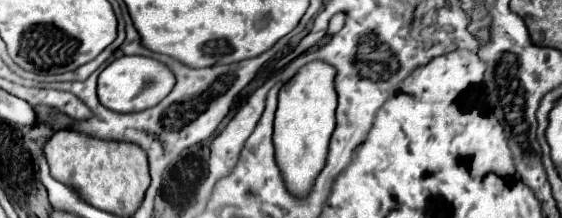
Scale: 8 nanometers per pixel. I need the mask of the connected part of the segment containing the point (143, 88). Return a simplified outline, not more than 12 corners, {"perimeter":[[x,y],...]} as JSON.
{"perimeter":[[142,55],[98,75],[98,99],[118,113],[144,111],[174,87],[174,73]]}

